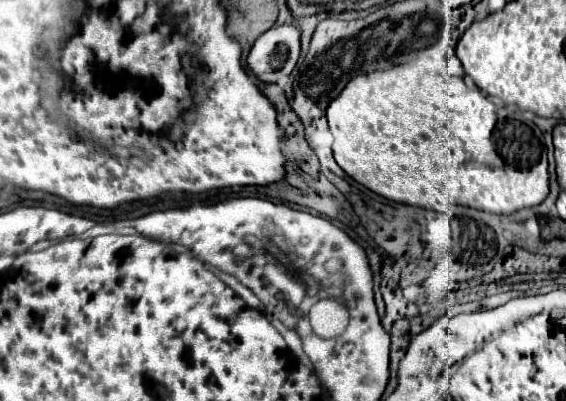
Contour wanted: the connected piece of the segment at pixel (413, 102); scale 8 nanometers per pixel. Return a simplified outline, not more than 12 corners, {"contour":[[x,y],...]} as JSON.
{"contour":[[446,63],[354,77],[336,163],[376,195],[510,215],[548,197],[538,125]]}

